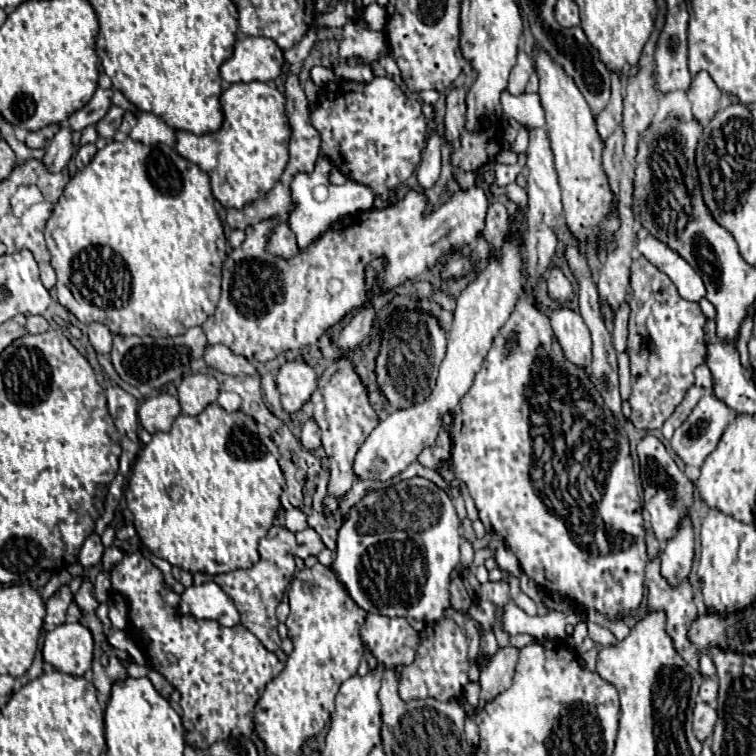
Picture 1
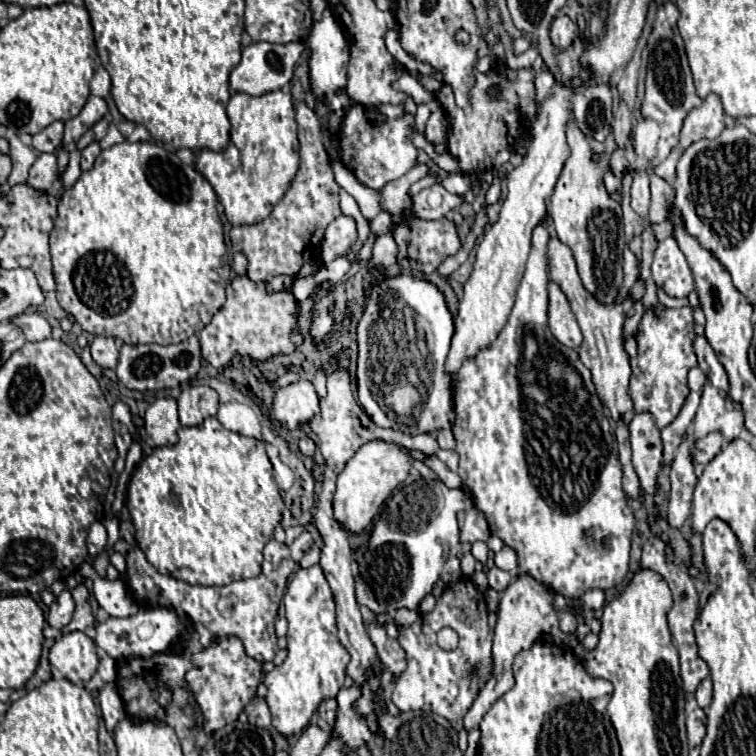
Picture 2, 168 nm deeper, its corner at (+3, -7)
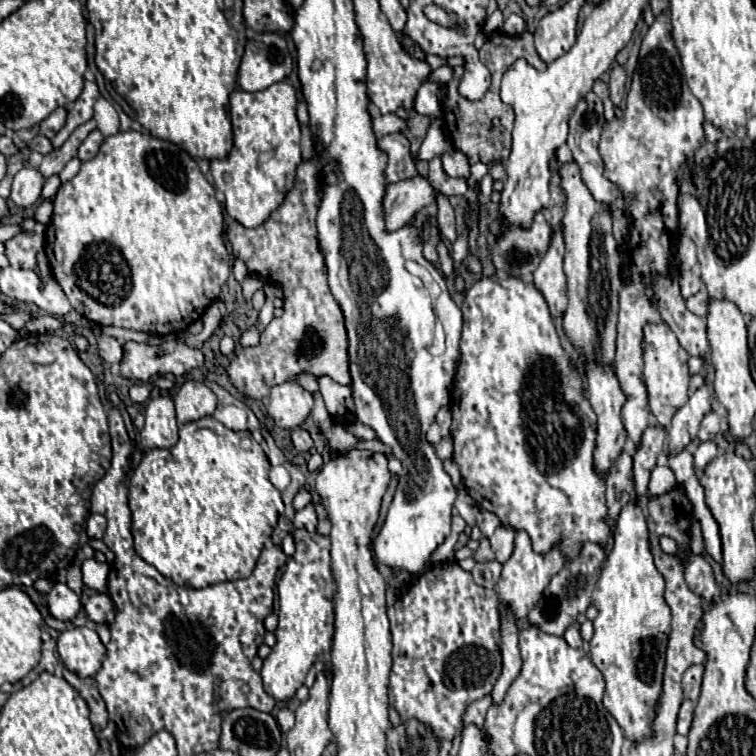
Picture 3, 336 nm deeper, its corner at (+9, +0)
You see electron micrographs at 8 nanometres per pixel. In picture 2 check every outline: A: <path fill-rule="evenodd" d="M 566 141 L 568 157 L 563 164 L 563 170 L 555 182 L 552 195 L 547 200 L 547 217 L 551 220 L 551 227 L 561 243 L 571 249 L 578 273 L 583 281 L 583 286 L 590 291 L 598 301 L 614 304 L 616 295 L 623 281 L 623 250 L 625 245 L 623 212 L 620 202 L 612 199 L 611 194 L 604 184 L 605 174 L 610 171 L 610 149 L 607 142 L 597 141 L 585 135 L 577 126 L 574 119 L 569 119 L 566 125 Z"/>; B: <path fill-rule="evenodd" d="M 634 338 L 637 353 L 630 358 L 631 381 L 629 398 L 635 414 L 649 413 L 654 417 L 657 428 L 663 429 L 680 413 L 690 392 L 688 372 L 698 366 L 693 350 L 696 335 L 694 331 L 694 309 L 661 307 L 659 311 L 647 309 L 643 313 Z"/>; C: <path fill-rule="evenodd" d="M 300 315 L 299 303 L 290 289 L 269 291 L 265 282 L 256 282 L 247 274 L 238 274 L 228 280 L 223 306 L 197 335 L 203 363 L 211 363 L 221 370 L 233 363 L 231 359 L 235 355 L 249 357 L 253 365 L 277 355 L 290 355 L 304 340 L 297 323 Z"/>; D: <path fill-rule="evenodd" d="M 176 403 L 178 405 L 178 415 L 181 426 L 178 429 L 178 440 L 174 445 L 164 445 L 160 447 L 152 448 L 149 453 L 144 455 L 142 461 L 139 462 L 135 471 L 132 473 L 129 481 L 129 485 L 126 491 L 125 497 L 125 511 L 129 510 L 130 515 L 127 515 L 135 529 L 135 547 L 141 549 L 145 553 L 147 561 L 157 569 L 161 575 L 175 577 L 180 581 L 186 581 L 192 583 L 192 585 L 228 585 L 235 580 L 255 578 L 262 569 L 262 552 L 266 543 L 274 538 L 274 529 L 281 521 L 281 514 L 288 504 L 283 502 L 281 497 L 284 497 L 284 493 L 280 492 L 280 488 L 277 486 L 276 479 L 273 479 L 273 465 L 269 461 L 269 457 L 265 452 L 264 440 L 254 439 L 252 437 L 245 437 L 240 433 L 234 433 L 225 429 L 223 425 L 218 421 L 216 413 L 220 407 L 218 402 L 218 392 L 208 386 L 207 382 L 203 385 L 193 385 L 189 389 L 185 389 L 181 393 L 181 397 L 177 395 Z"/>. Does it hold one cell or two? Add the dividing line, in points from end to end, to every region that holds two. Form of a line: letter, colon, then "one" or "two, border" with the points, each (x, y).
A: one
B: one
C: one
D: two, border (215, 416), (207, 416), (198, 424), (192, 426), (181, 426)

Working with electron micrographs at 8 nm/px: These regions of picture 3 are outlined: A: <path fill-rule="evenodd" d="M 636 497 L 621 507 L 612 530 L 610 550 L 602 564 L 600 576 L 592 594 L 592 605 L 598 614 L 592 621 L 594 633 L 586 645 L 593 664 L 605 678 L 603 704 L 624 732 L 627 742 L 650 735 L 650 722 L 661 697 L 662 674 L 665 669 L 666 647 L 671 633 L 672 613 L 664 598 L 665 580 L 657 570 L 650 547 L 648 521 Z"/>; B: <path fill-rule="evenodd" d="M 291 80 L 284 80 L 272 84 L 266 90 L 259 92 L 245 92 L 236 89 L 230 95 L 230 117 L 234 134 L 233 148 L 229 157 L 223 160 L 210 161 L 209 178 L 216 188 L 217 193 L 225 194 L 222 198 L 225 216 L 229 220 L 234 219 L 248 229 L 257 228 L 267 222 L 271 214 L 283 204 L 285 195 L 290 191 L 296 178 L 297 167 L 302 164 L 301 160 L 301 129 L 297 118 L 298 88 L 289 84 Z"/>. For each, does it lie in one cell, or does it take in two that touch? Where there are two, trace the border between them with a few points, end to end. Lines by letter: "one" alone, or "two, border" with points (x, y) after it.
A: one
B: one

